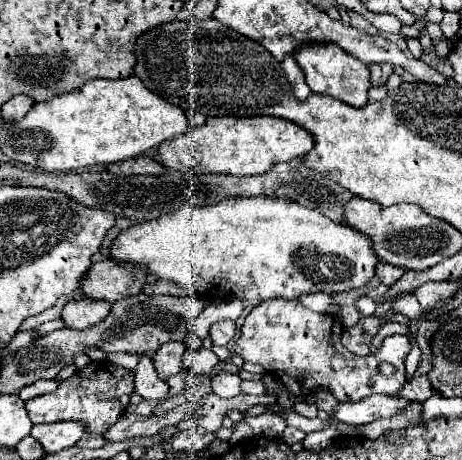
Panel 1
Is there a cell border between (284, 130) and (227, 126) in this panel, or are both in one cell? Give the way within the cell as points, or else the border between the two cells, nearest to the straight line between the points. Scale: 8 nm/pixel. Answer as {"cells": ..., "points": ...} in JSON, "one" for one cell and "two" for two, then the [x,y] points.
{"cells":"one","points":[[232,133]]}

